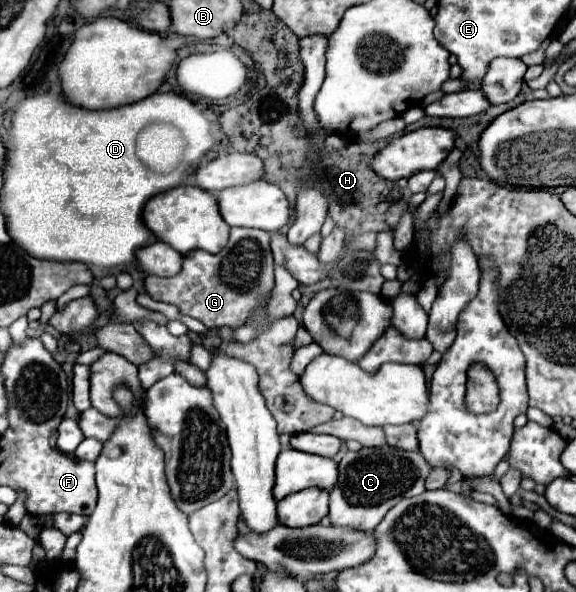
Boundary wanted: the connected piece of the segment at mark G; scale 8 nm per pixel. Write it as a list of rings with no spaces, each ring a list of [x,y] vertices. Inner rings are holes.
[[[232,227],[230,239],[222,253],[208,251],[188,251],[182,261],[182,269],[178,275],[162,279],[162,277],[146,277],[144,291],[156,299],[178,307],[180,315],[194,317],[202,321],[208,329],[218,327],[242,327],[258,301],[270,293],[274,287],[274,259],[270,251],[270,233],[262,229],[244,229]]]

